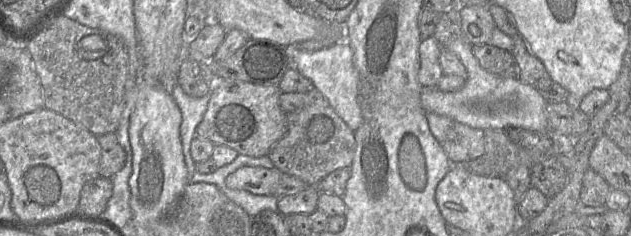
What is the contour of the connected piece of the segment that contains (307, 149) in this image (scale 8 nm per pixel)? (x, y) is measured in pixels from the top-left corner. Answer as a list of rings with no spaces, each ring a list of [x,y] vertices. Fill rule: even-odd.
[[[316,88],[306,94],[307,104],[287,113],[287,132],[267,154],[275,168],[298,177],[309,186],[301,192],[278,199],[278,212],[283,216],[297,213],[310,215],[318,209],[321,193],[318,183],[334,170],[351,167],[356,151],[355,131],[335,112],[327,98]]]

